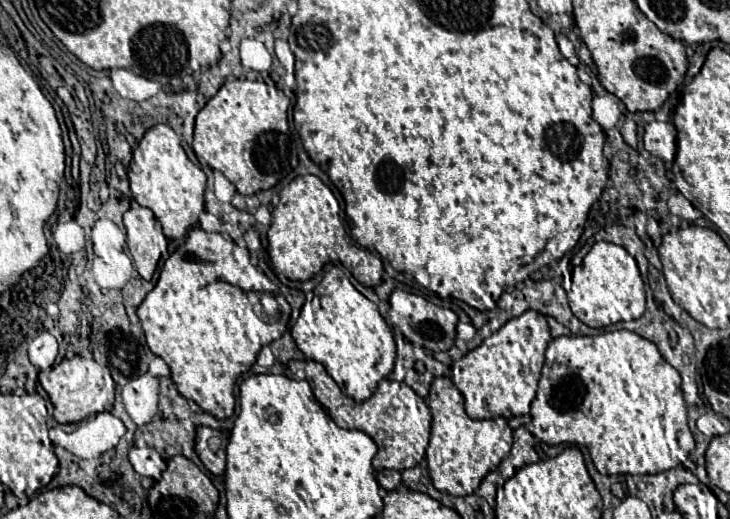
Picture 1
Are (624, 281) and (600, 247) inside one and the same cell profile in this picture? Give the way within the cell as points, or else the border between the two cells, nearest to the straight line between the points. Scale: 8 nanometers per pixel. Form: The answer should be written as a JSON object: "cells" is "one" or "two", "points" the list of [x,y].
{"cells":"one","points":[[619,291],[608,276],[597,259]]}

